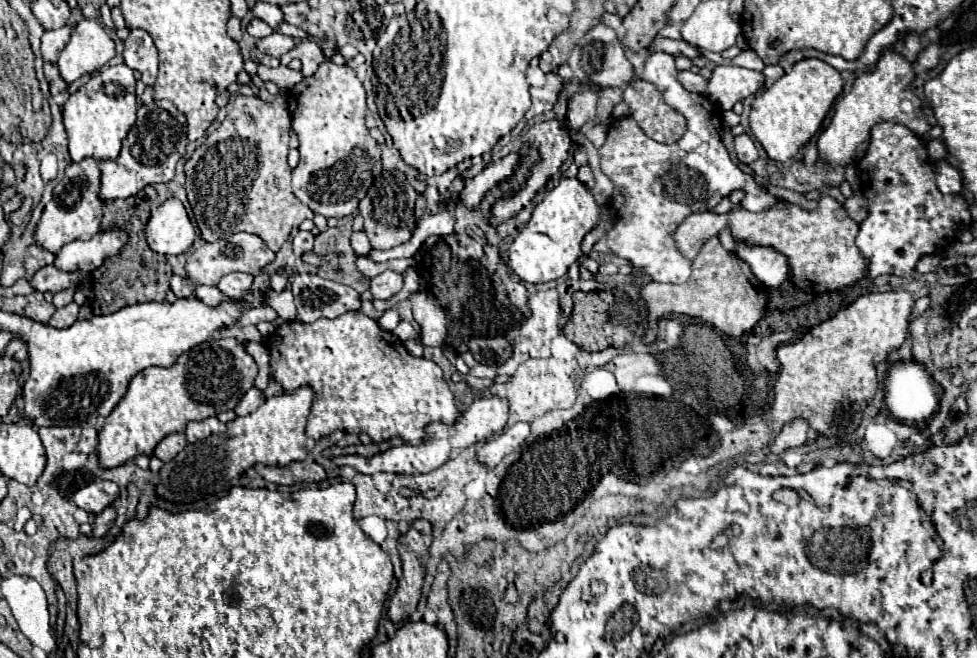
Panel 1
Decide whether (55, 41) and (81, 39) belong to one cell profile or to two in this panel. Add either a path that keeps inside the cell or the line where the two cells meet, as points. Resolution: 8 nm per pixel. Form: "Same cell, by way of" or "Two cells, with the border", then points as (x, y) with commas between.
Two cells, with the border (56, 64), (57, 60), (60, 58), (60, 53), (62, 52), (62, 49), (64, 49), (64, 47), (68, 44), (68, 41), (71, 39), (73, 28)

